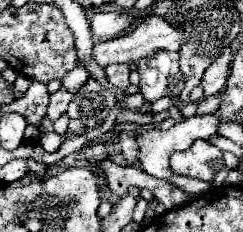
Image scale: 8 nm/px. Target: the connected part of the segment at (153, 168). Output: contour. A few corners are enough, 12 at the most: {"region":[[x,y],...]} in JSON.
{"region":[[218,112],[190,116],[170,130],[136,136],[142,170],[172,182],[188,196],[209,182],[174,174],[176,150],[210,140],[224,124]]}

